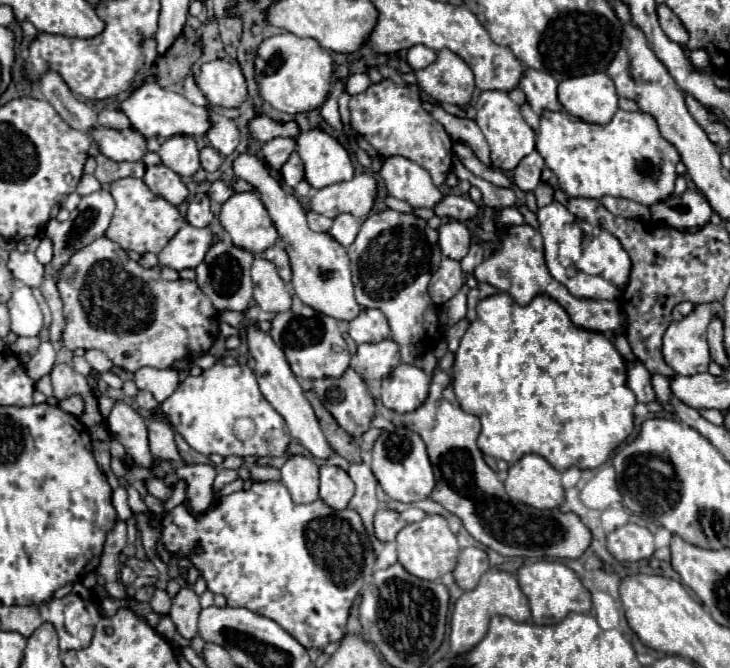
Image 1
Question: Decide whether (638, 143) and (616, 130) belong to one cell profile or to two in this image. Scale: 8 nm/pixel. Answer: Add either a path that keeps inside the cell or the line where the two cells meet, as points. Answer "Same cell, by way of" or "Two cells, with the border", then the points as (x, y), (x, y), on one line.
Same cell, by way of (627, 136)

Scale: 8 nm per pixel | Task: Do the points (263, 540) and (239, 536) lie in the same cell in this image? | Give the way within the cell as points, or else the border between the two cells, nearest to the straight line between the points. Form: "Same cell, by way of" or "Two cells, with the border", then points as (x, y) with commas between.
Same cell, by way of (251, 543)

